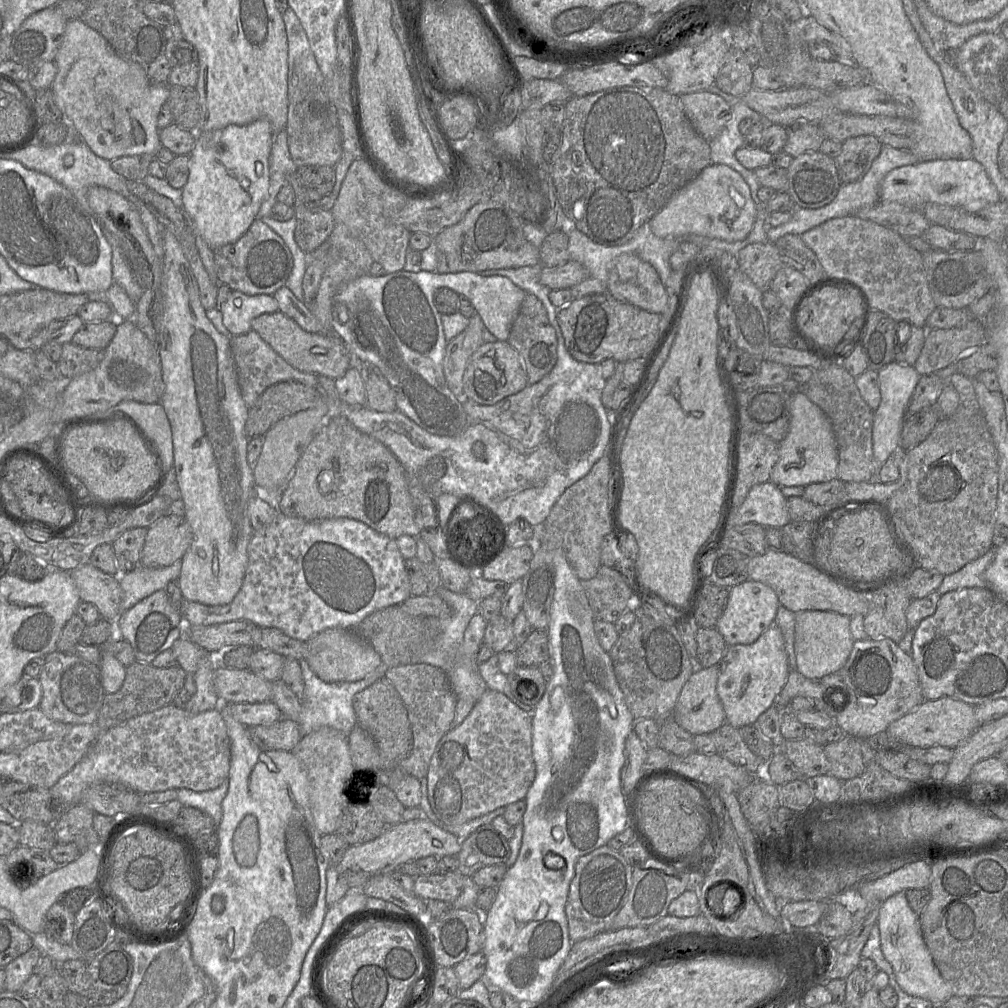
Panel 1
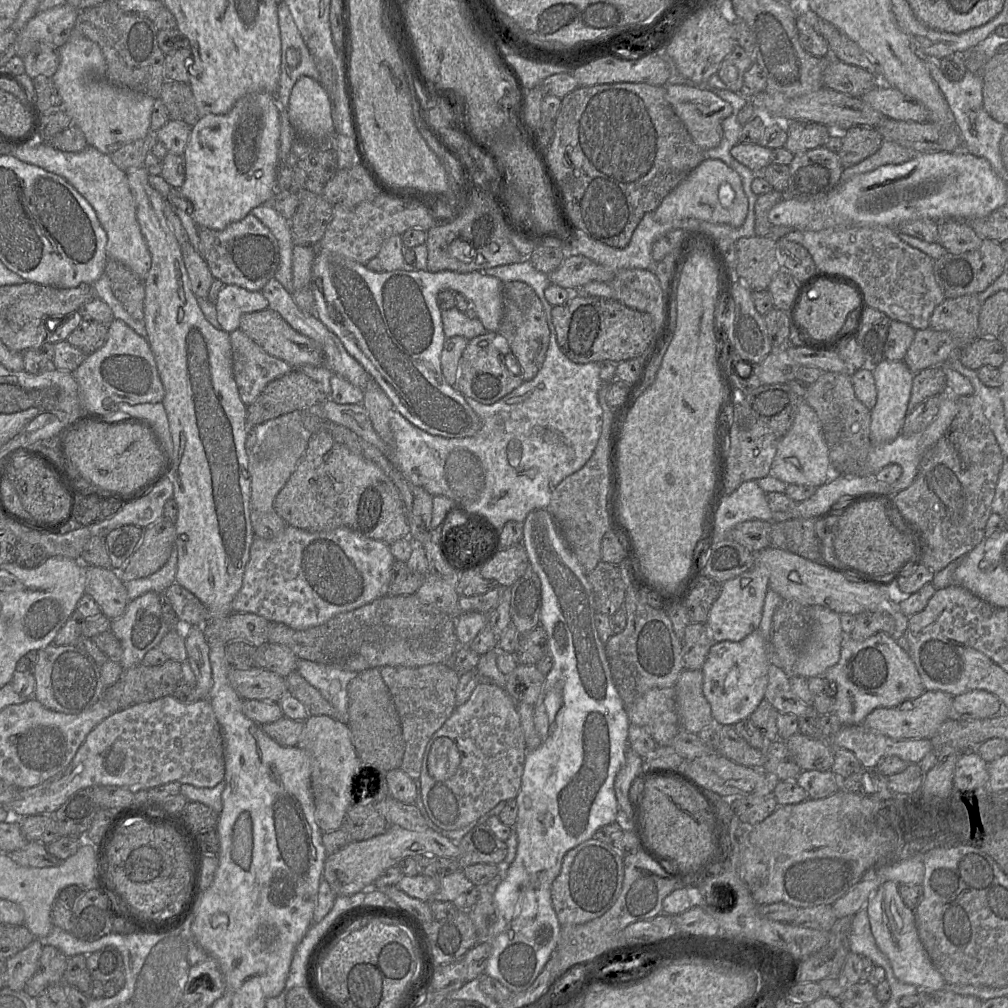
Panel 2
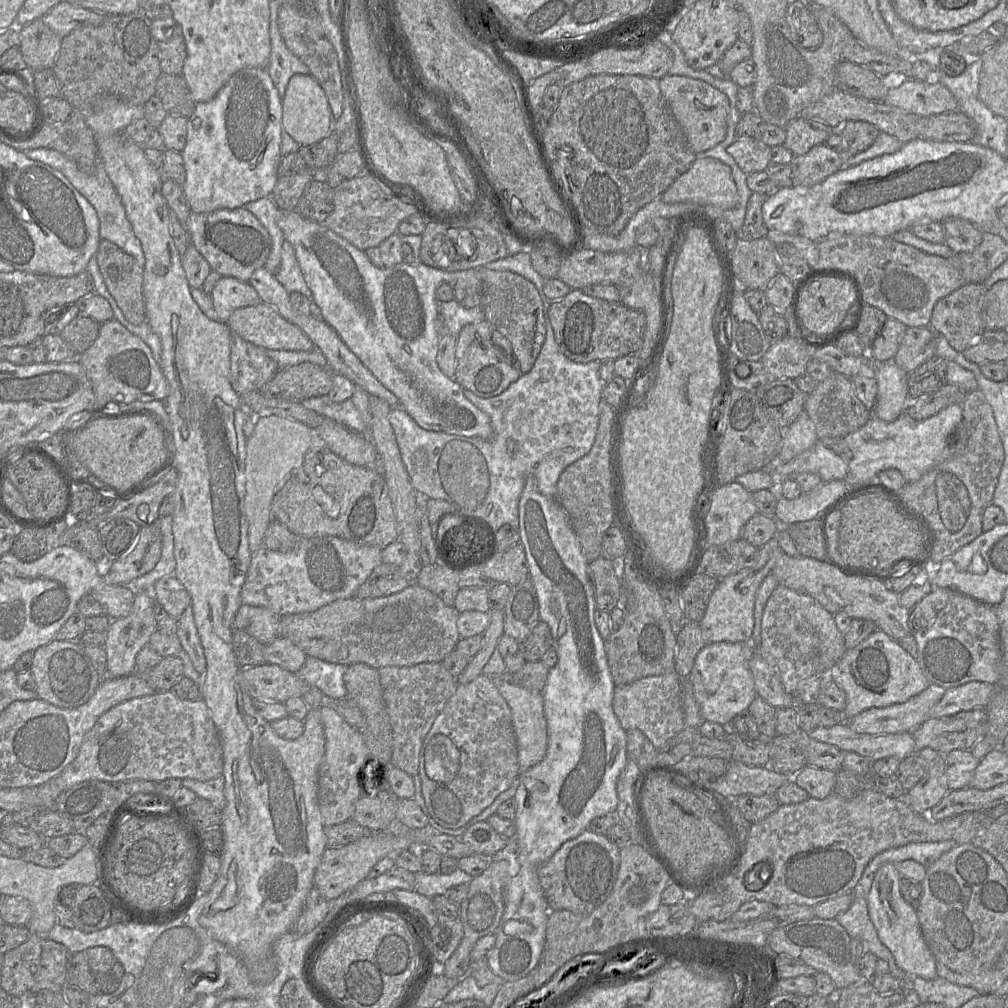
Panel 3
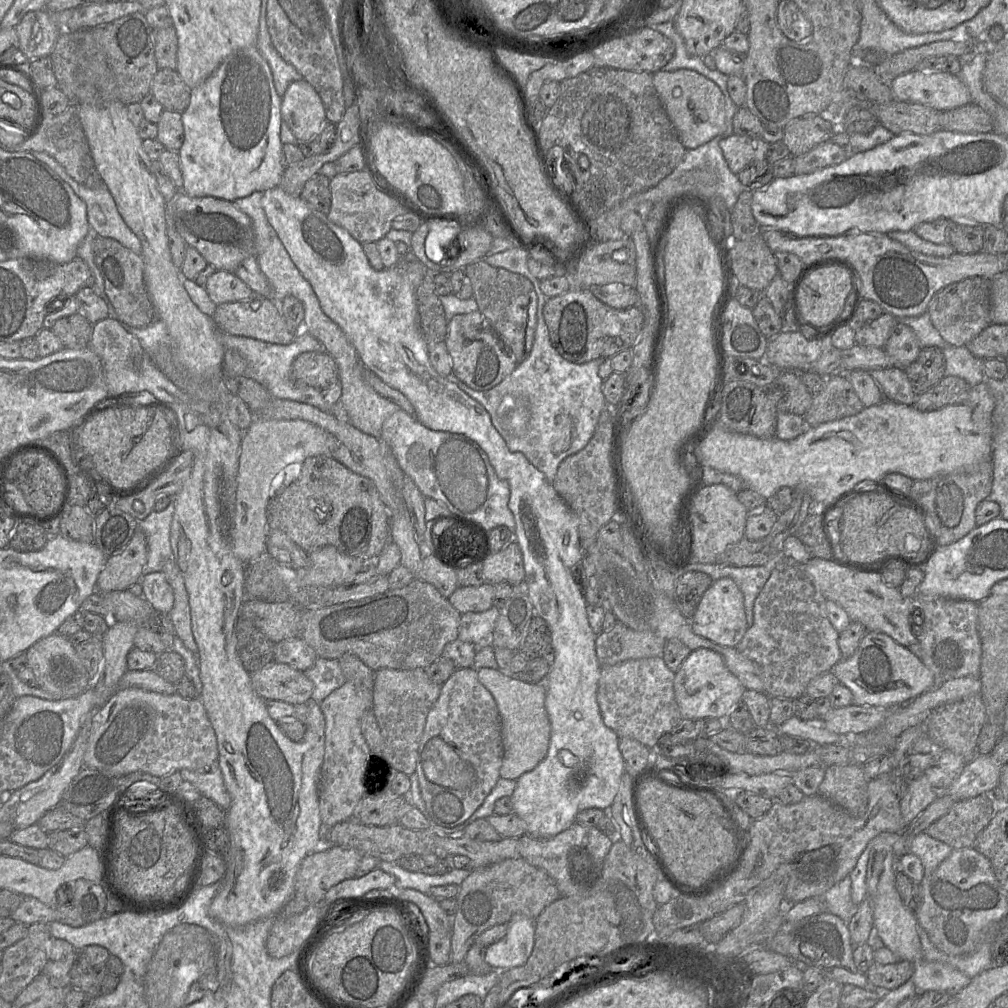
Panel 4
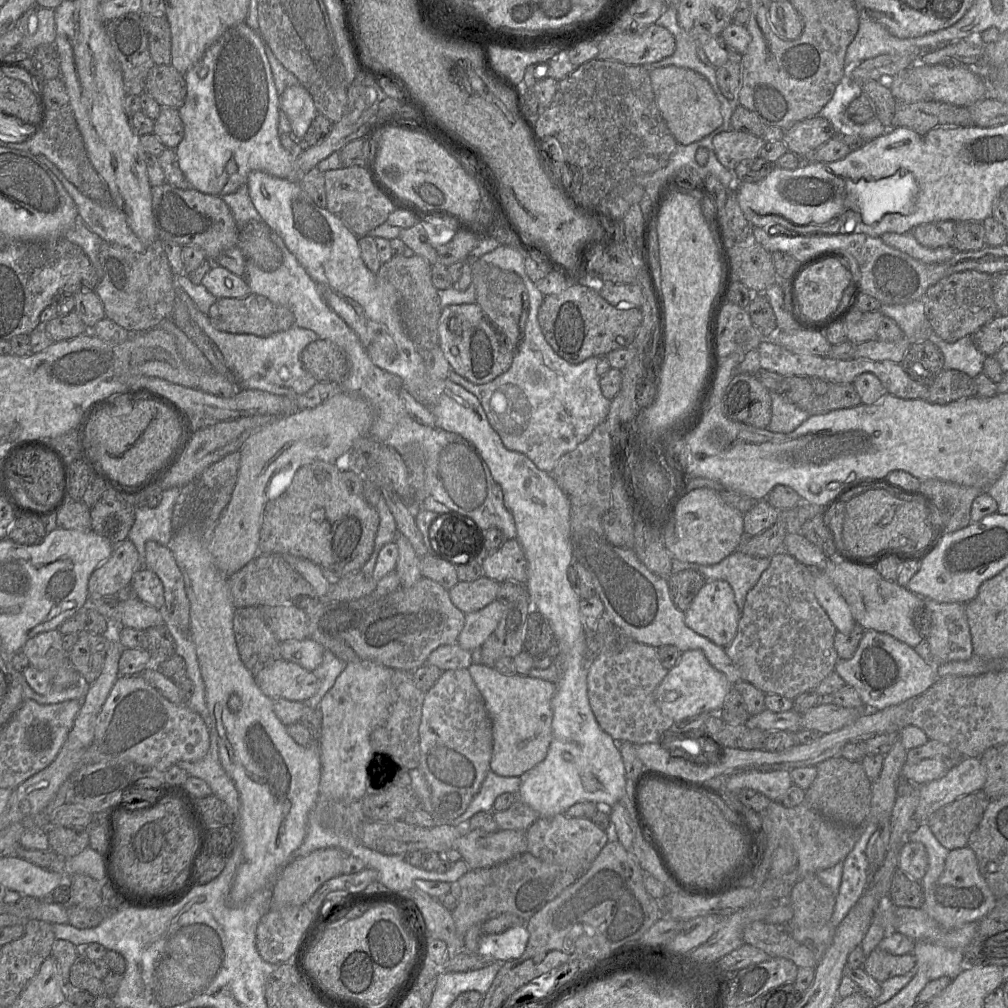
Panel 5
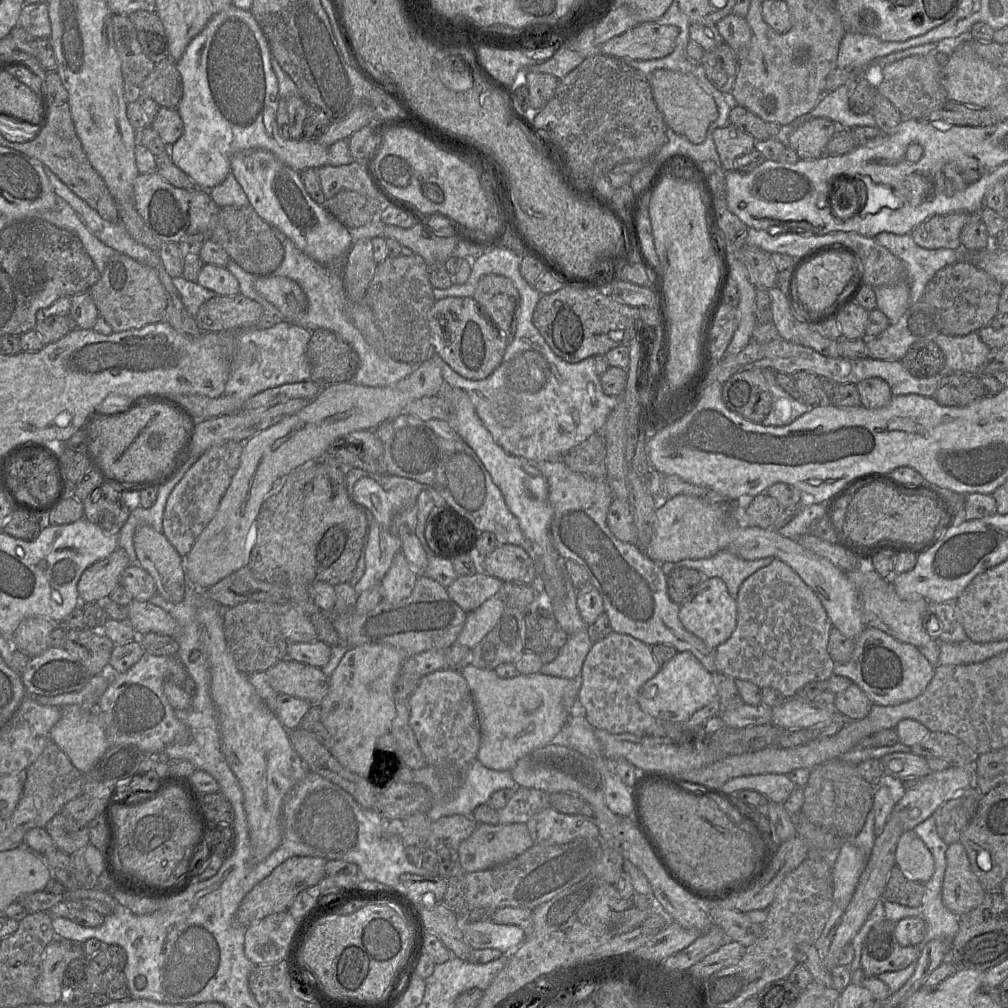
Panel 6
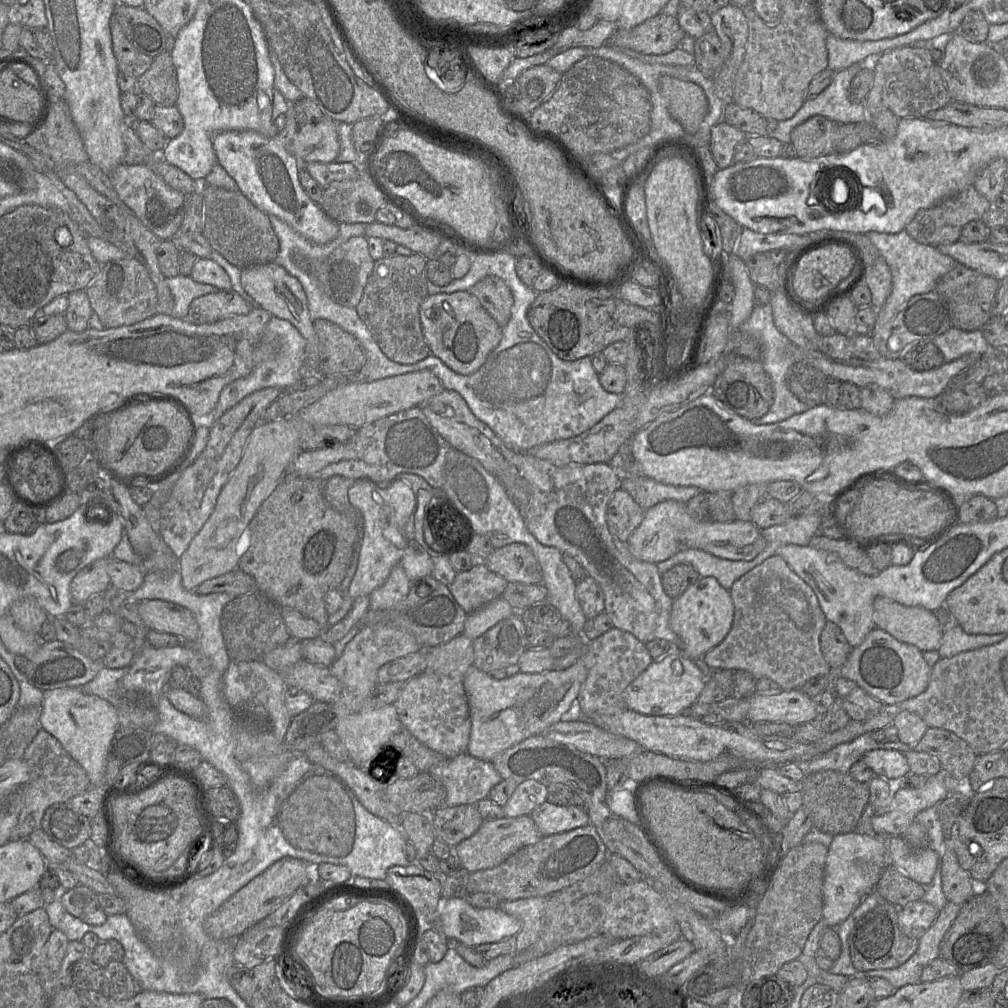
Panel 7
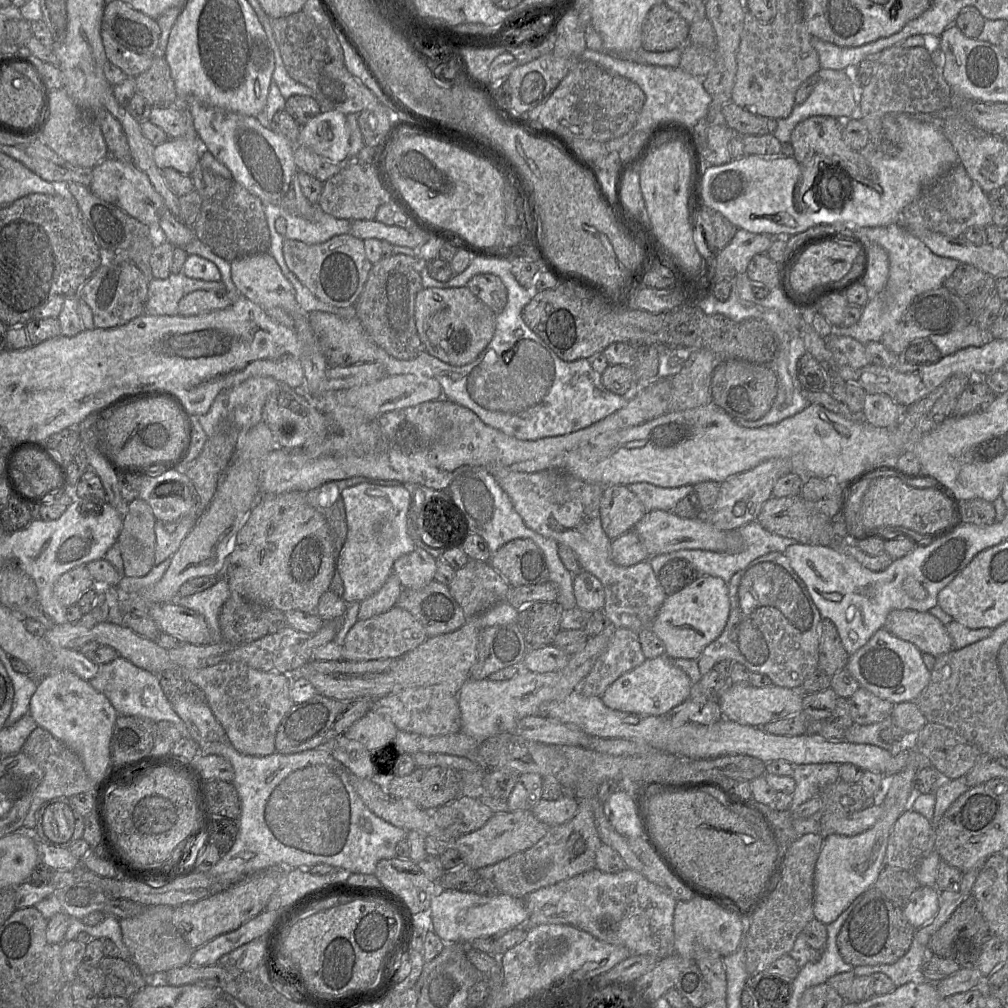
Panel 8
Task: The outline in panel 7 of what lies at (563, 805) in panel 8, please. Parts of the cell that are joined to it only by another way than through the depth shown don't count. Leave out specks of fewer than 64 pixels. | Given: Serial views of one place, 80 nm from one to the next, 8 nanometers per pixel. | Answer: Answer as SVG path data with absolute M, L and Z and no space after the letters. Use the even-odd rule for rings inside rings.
M547 800L530 814L542 837L567 832L590 823L588 813L578 805L560 806Z

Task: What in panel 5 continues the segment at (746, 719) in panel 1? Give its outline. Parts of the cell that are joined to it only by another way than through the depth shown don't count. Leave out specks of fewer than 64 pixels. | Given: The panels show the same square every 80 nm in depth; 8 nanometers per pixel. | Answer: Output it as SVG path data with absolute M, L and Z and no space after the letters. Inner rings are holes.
M701 650L682 652L677 664L671 668L656 689L655 699L663 715L675 723L701 713L718 713L732 684L707 660Z

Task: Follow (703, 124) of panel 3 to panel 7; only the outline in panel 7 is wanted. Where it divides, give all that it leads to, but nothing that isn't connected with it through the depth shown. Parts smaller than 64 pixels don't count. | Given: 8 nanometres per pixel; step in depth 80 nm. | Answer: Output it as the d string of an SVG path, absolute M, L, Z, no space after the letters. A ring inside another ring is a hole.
M668 75L660 78L659 89L667 101L671 116L687 133L697 133L708 112L704 90L693 82Z

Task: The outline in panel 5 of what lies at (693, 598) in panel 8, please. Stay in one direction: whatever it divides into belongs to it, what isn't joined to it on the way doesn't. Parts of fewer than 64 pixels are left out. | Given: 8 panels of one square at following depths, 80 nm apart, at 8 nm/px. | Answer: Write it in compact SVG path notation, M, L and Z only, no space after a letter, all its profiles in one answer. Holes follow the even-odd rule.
M724 580L707 581L684 612L686 625L714 644L726 647L736 636L741 612Z

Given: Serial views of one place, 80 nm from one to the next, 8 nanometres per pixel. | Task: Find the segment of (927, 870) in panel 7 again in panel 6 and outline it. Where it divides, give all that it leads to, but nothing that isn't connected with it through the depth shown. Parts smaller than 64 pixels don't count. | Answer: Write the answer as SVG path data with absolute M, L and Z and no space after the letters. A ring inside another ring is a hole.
M913 831L901 835L896 847L895 864L908 878L923 885L934 873L932 853Z

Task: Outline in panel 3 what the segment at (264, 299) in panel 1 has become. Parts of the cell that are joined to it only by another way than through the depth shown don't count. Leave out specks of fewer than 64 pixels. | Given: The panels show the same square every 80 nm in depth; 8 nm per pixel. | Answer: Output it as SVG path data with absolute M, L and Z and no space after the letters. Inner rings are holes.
M222 276L211 294L218 321L226 323L238 308L254 306L261 302L256 290L248 283L233 277Z

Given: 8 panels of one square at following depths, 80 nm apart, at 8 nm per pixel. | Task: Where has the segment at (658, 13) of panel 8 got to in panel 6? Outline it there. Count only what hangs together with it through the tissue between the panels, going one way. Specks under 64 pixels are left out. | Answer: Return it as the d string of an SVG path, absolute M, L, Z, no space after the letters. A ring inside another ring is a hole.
M658 21L641 22L624 33L612 37L601 46L601 53L636 60L658 59L674 51L679 30Z

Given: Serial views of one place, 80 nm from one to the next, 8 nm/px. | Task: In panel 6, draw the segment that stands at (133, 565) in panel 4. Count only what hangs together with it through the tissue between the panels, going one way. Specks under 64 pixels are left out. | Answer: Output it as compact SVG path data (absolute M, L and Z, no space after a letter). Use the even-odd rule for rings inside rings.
M118 547L107 558L88 567L77 583L82 604L99 602L107 598L120 586L121 576L130 565L127 553Z

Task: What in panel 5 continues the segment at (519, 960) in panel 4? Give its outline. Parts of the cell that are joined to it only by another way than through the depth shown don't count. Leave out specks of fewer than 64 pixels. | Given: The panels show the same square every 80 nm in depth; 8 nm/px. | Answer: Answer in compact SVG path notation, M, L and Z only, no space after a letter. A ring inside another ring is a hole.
M525 923L500 934L482 935L478 953L489 962L506 962L524 953L528 939L529 932Z

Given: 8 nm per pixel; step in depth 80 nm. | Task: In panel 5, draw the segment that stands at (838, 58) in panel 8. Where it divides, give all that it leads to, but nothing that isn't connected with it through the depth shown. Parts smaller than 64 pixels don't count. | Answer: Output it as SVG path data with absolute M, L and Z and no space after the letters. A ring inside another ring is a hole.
M859 9L859 28L847 48L845 65L849 69L880 55L920 49L914 40L924 39L935 34L931 32L914 38L898 38L892 35L884 25L876 22L866 12Z

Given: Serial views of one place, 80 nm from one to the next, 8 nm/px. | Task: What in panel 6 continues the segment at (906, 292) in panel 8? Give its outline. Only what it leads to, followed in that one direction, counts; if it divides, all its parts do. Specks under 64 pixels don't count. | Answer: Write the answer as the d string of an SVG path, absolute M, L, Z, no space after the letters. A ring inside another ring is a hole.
M881 232L873 238L903 262L910 290L910 305L922 299L927 284L939 270L961 258L960 250L923 248L914 241L910 233L897 235Z

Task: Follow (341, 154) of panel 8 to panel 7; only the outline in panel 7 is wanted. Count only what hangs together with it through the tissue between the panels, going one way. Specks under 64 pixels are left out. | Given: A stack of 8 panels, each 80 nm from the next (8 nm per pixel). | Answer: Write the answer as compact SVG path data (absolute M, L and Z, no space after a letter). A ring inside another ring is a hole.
M325 117L316 124L299 126L290 142L290 153L301 164L334 162L339 153L338 124Z

